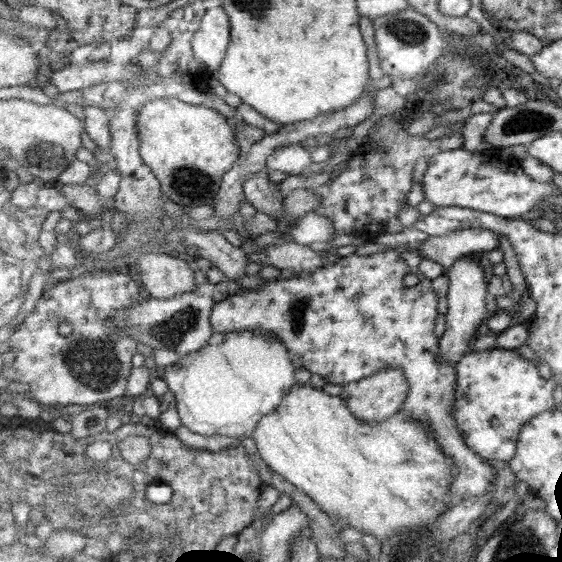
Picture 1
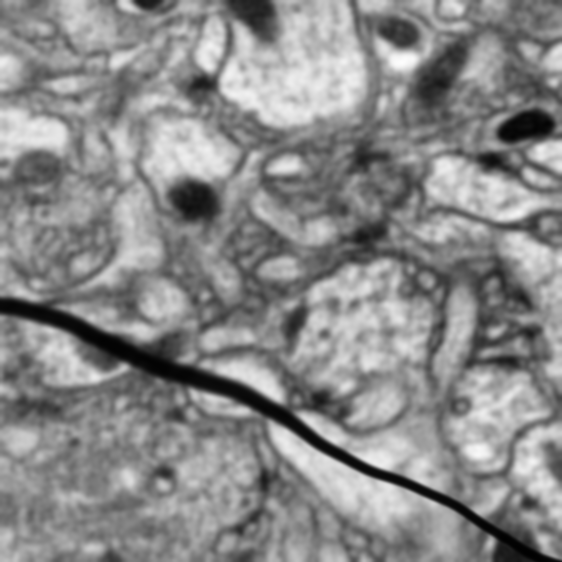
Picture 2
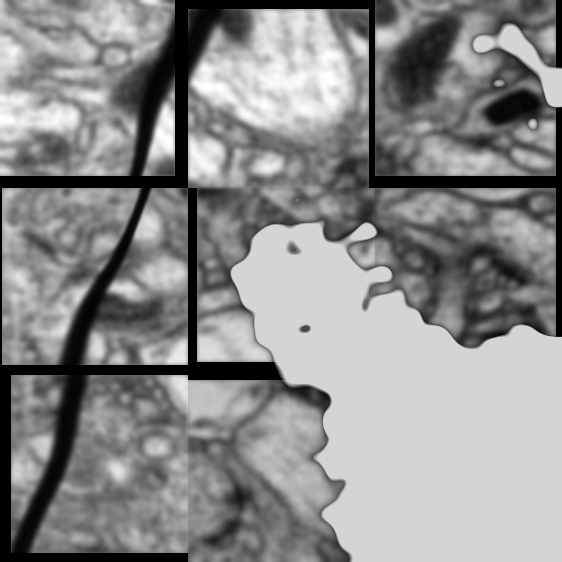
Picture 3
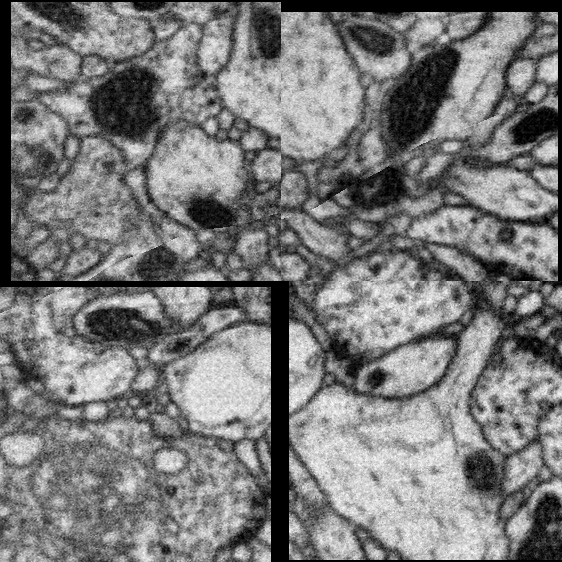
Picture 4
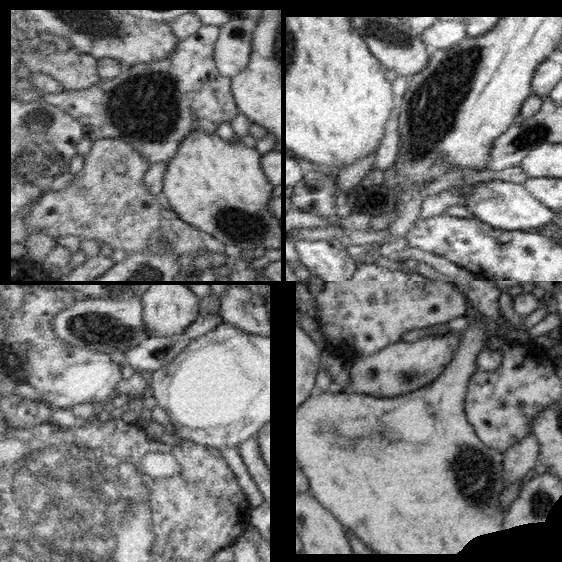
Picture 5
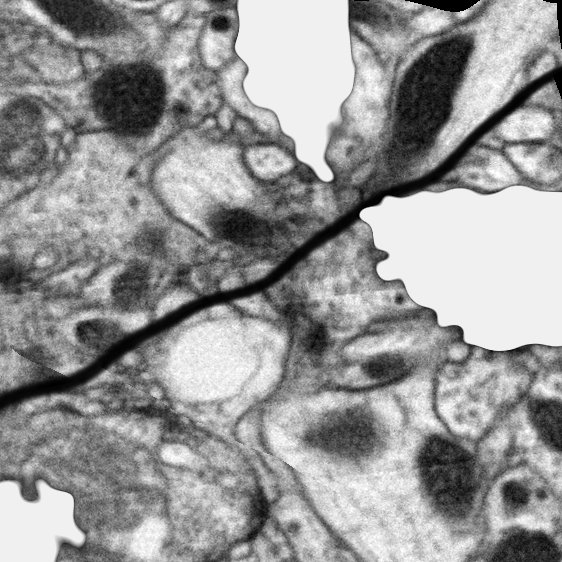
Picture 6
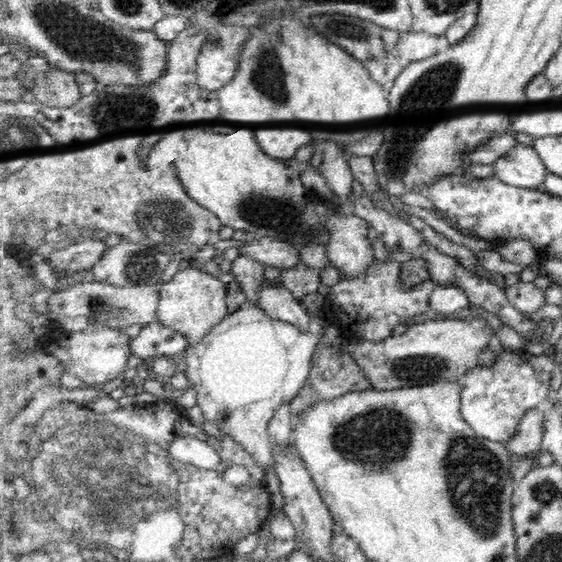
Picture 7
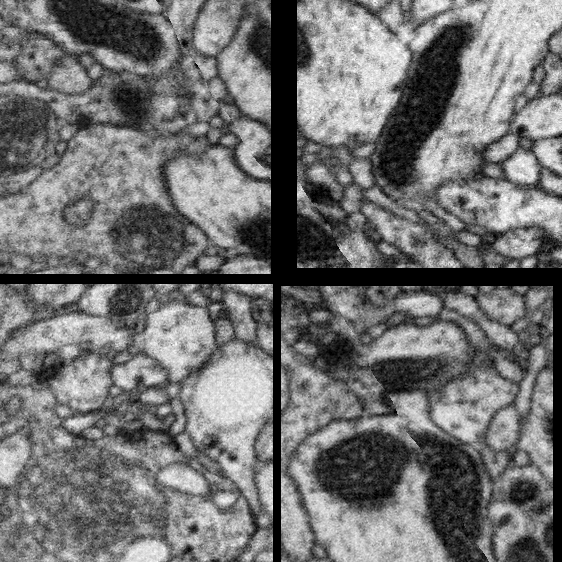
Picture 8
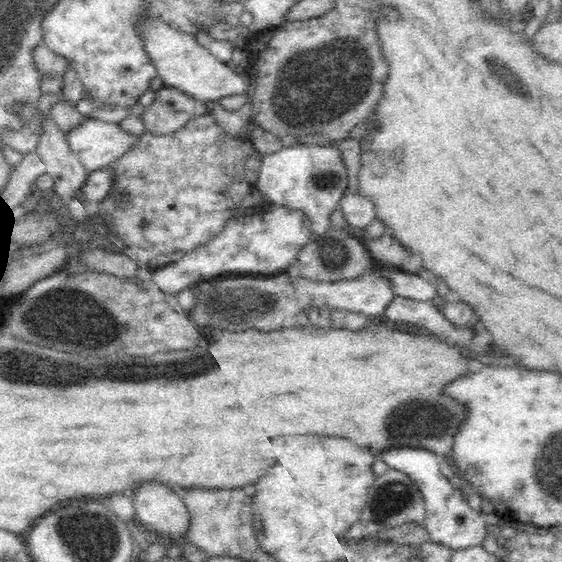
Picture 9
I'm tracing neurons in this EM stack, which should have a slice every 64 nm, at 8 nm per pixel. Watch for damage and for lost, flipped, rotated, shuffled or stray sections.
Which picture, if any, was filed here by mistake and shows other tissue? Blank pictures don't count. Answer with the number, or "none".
9

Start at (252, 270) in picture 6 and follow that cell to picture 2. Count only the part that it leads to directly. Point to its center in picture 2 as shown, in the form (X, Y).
(282, 269)

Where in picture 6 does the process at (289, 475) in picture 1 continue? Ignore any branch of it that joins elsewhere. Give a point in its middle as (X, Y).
(378, 471)

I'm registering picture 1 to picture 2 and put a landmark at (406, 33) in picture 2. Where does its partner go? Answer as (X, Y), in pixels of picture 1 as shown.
(408, 29)

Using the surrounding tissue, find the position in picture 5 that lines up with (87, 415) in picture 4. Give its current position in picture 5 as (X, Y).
(71, 419)

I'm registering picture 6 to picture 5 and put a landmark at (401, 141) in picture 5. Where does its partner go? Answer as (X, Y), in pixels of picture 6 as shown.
(394, 130)

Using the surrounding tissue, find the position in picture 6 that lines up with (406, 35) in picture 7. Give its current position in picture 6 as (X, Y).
(411, 14)

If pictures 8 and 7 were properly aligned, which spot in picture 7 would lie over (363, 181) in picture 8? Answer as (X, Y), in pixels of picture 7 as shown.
(365, 184)

